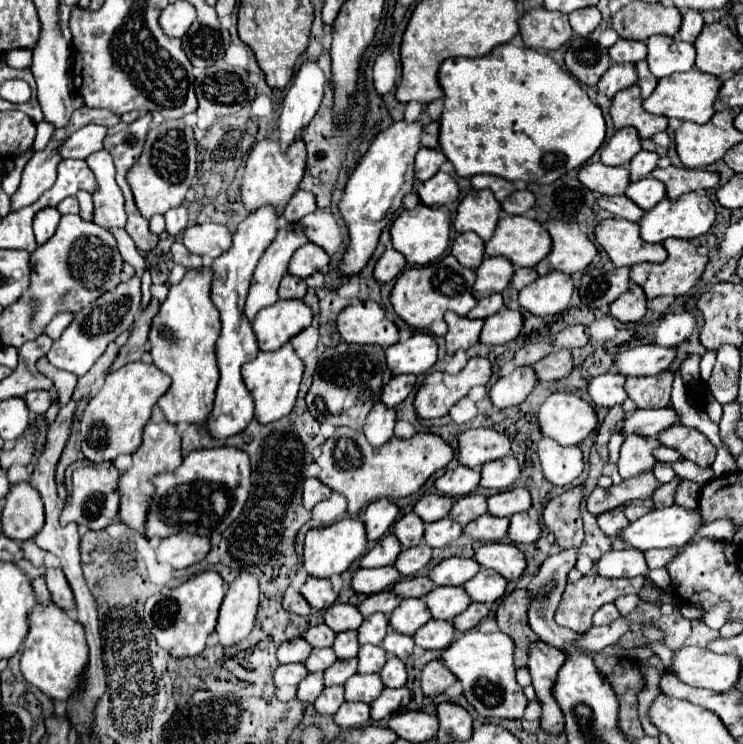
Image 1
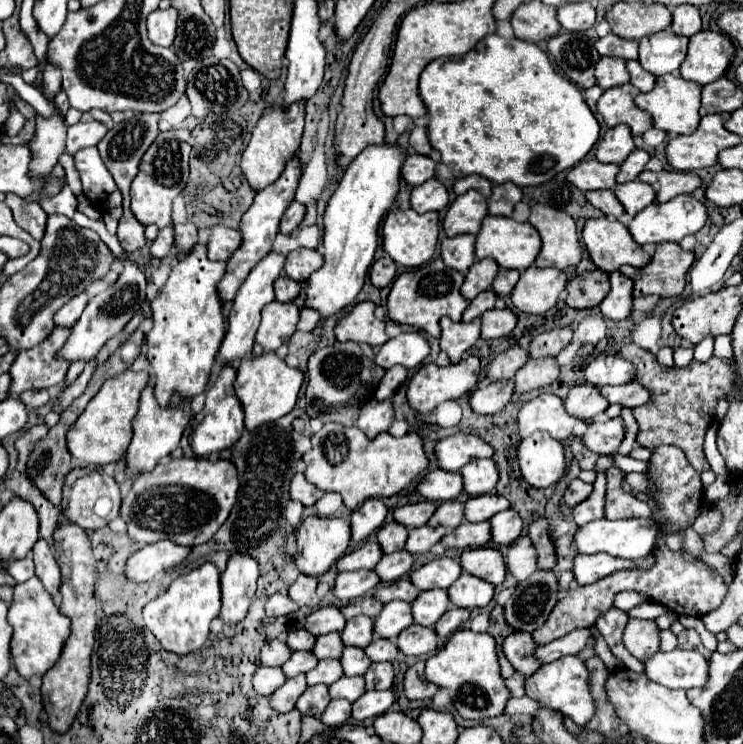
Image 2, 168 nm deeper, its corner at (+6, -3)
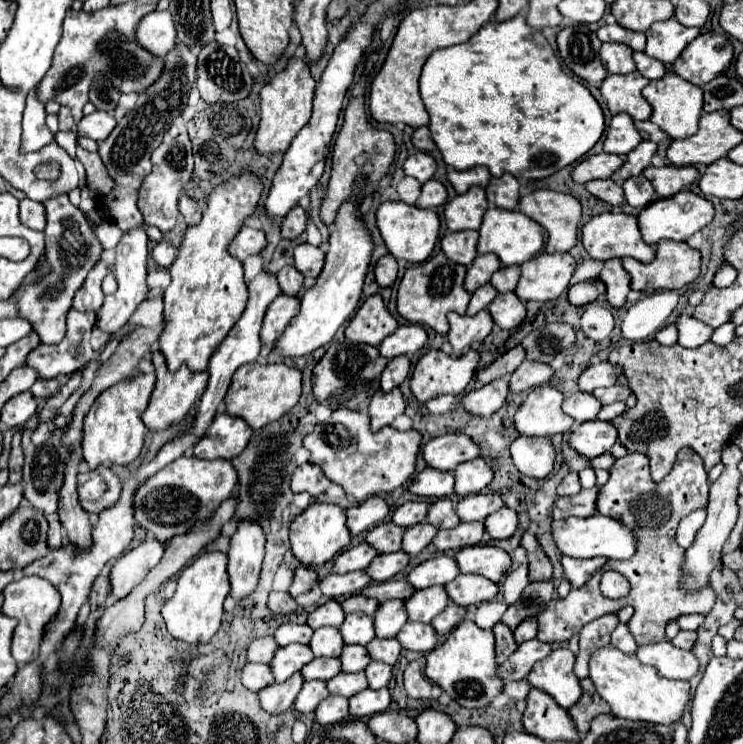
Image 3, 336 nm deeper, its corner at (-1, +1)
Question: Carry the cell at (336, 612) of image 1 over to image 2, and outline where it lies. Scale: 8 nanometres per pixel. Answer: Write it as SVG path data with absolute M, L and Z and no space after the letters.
M324 606L324 608L314 610L306 622L306 630L312 632L314 636L342 632L344 626L346 626L346 618L342 616L340 608L336 608L336 606Z

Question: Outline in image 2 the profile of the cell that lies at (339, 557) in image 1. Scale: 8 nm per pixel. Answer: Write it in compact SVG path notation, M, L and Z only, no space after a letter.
M306 518L296 530L298 554L294 558L302 574L320 576L342 558L350 546L350 524L342 518Z

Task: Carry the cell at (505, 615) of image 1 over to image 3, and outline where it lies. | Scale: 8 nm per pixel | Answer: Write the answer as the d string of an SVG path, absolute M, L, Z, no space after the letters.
M497 624L493 628L493 634L495 634L495 654L497 654L495 660L501 664L517 650L517 644L515 644L513 632L505 624Z

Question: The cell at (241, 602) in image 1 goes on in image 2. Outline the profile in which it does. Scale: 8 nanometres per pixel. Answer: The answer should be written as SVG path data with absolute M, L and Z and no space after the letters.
M232 554L226 572L220 576L222 612L226 626L234 626L246 618L250 602L256 592L258 562L248 554Z

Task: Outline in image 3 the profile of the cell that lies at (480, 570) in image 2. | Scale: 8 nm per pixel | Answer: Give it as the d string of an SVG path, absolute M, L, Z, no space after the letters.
M495 546L461 548L455 556L461 574L481 574L491 582L499 582L511 568L511 558L505 550Z

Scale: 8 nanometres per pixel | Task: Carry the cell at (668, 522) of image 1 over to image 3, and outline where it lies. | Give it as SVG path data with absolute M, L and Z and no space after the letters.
M593 514L589 518L565 518L565 520L553 520L551 522L551 536L555 546L561 550L561 554L571 556L571 558L617 558L625 560L635 554L635 542L633 534L627 526L621 526L621 522Z

